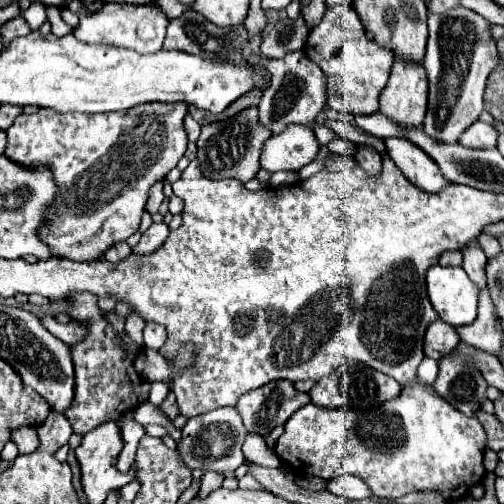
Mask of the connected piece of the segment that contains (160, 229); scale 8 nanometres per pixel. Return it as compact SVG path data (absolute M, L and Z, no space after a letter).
M160 222L160 224L152 224L140 238L140 244L134 248L134 254L152 254L154 250L158 250L162 246L162 242L166 242L170 234L168 224Z

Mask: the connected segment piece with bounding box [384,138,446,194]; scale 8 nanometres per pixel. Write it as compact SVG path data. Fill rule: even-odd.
M386 138L386 154L394 160L400 172L424 192L440 192L446 186L446 178L438 170L438 164L418 146L406 138Z

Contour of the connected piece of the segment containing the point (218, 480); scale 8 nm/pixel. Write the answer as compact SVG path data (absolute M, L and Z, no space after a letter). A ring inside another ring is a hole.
M206 472L204 478L202 478L202 488L200 488L198 494L200 494L200 496L210 494L210 490L216 490L216 488L222 486L222 480L224 480L222 474L218 474L218 472Z

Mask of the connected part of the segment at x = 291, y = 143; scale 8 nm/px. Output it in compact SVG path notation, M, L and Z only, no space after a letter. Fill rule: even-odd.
M290 124L282 134L266 140L260 164L268 172L294 170L310 164L318 156L318 140L308 126Z

